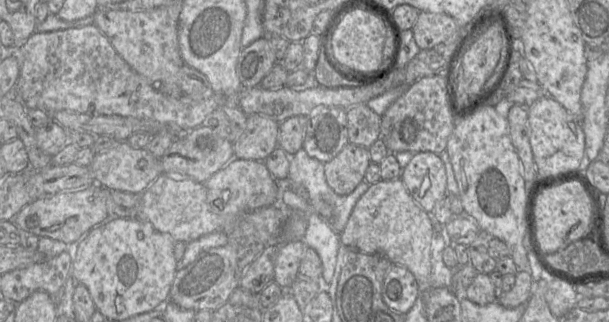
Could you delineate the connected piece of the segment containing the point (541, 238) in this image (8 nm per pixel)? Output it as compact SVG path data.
M577 180L543 190L536 200L535 217L538 245L546 261L547 255L562 251L571 243L590 236L591 203L582 184Z

